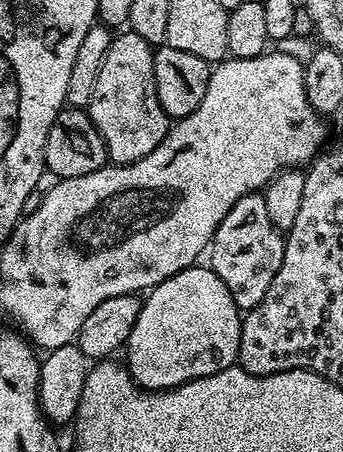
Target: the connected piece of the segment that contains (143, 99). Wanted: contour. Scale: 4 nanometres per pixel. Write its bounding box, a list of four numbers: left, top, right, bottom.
[86,31,170,164]

